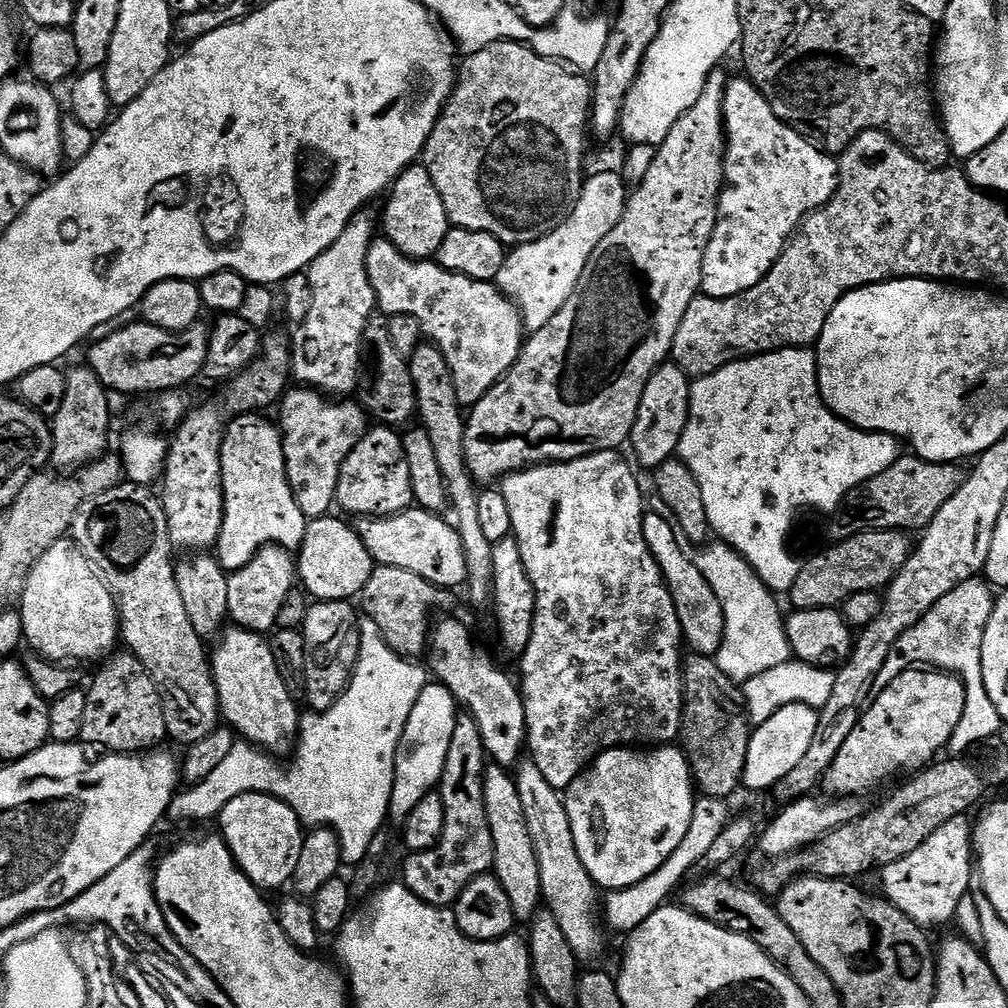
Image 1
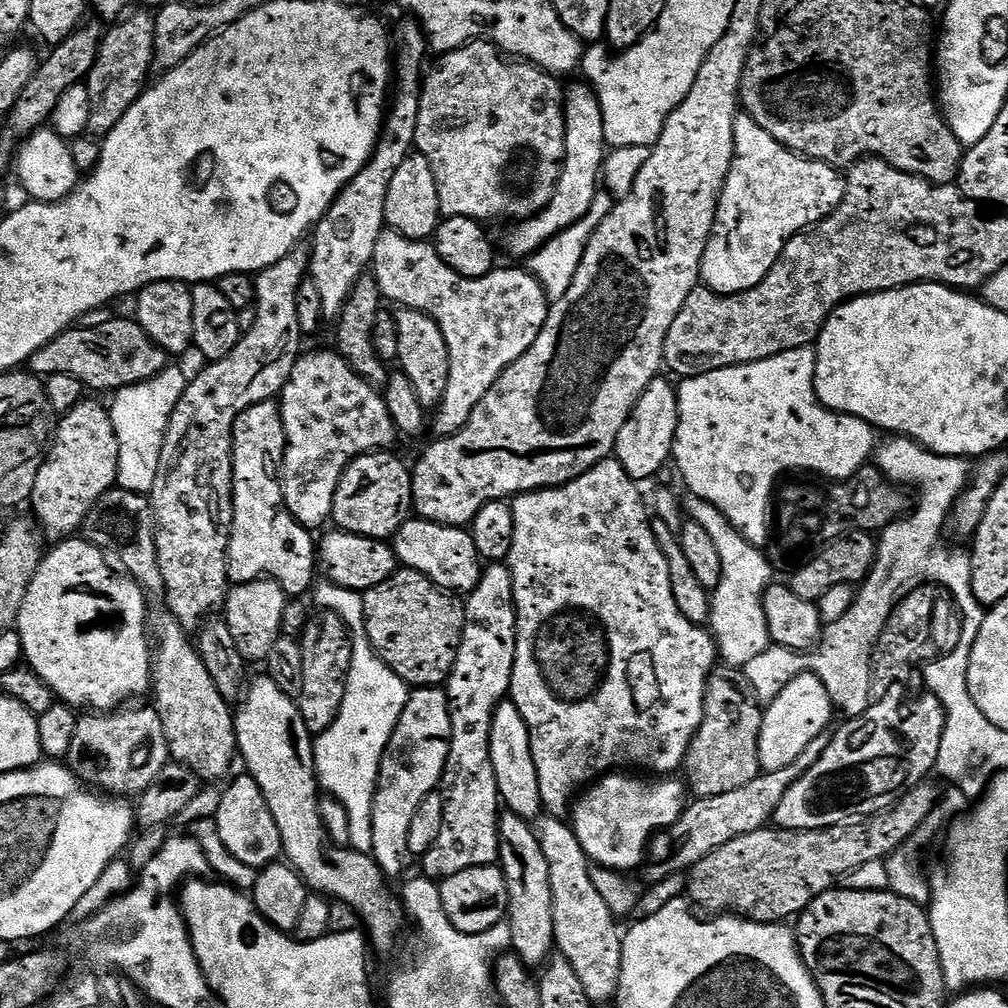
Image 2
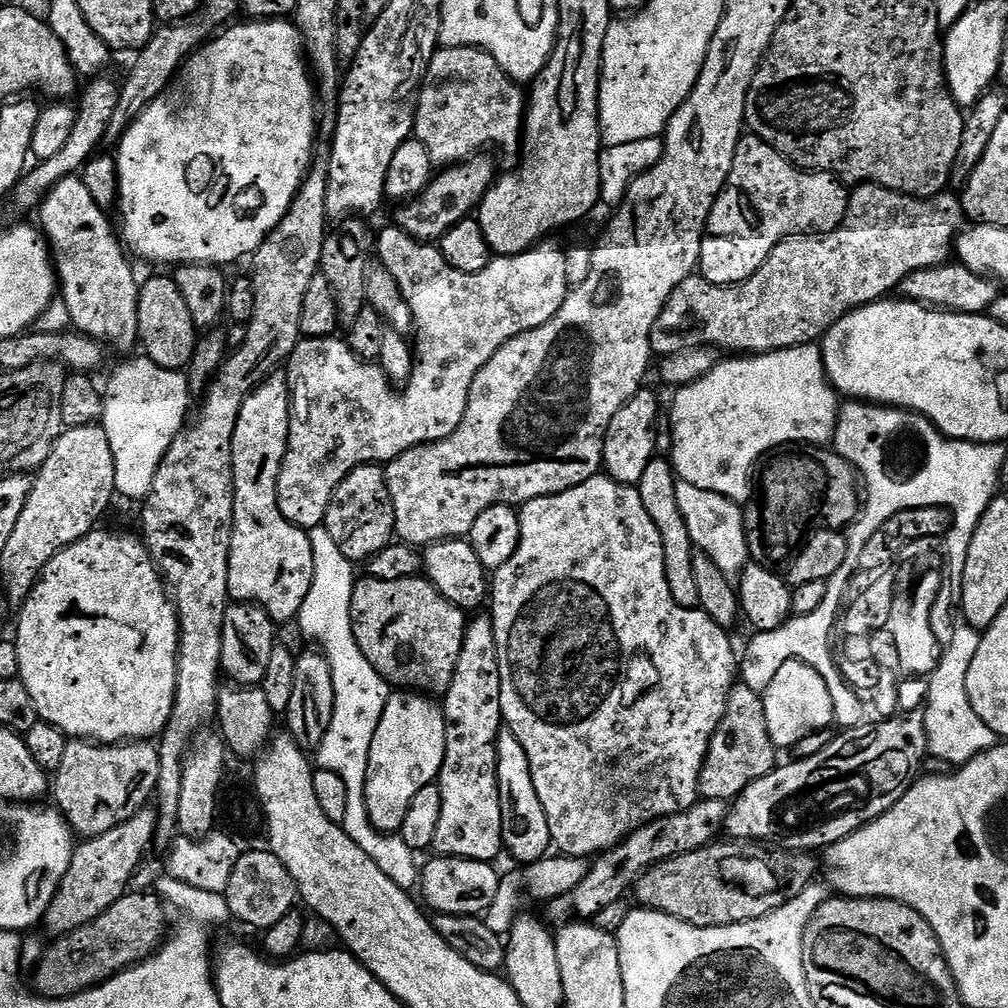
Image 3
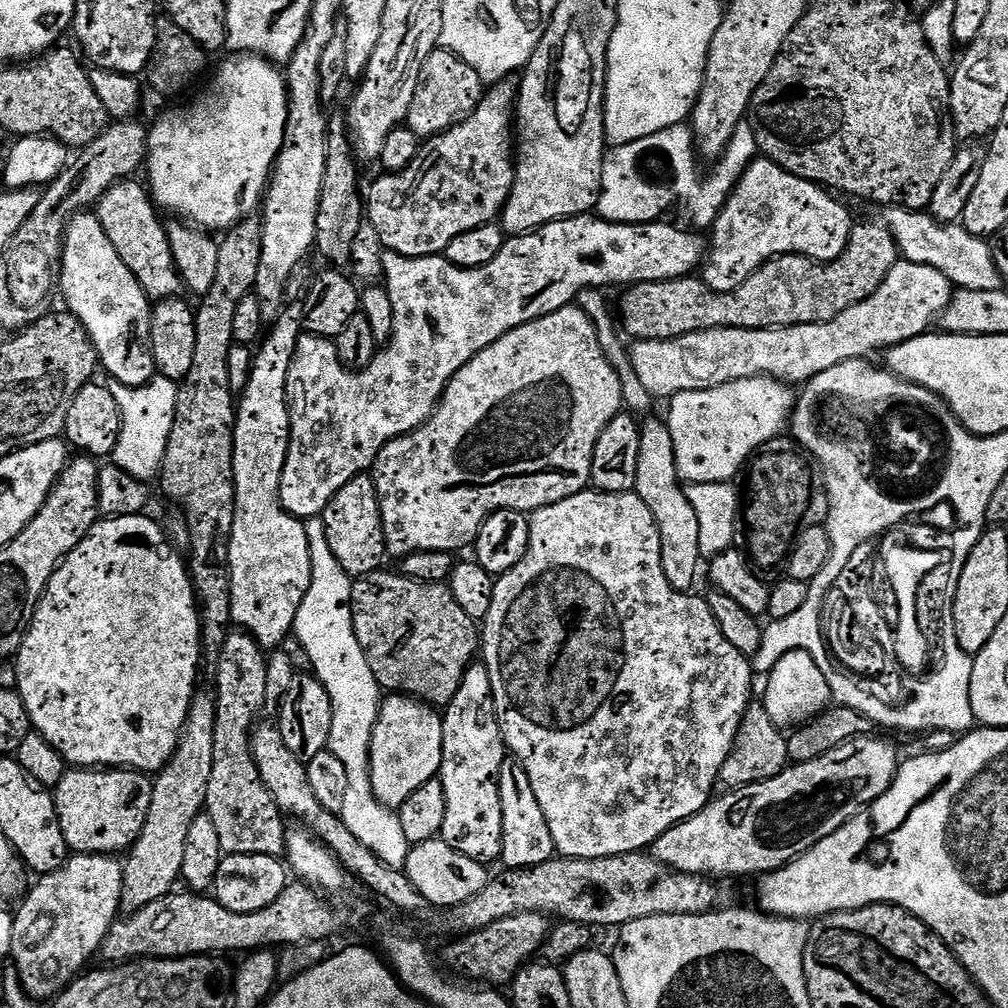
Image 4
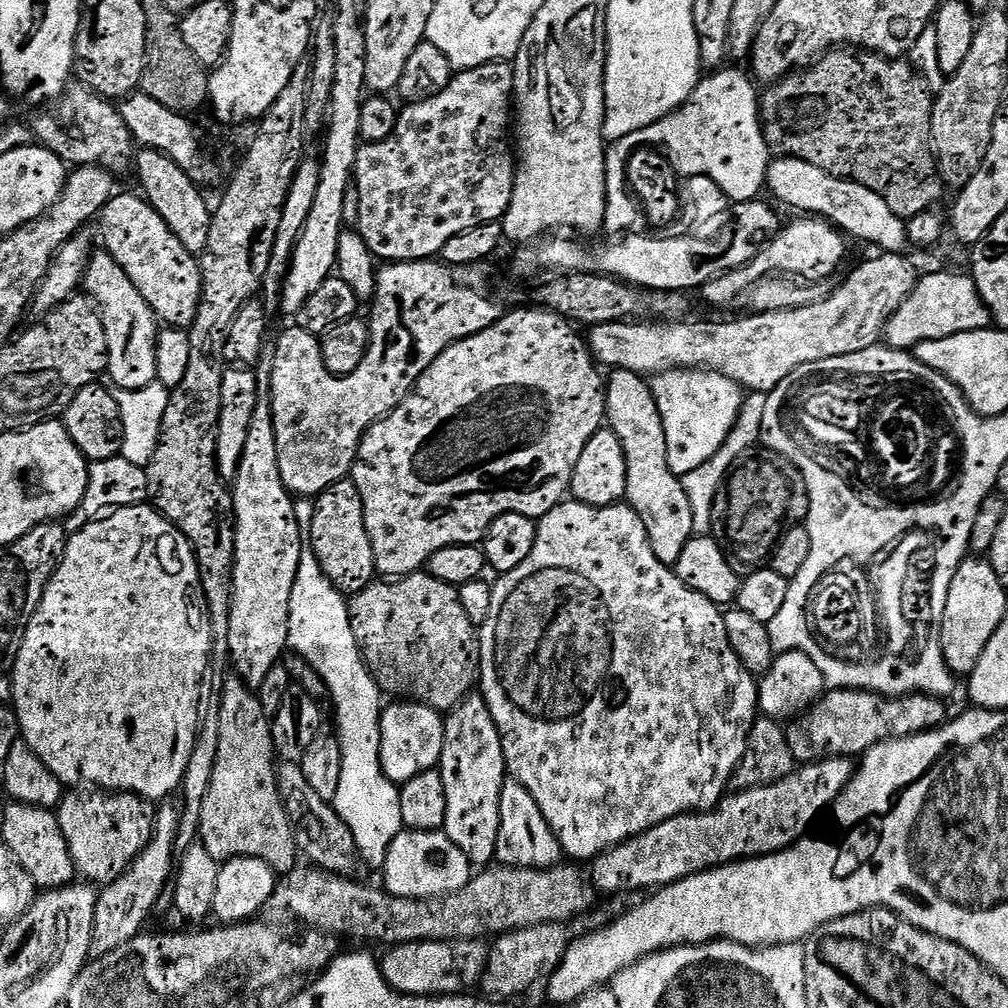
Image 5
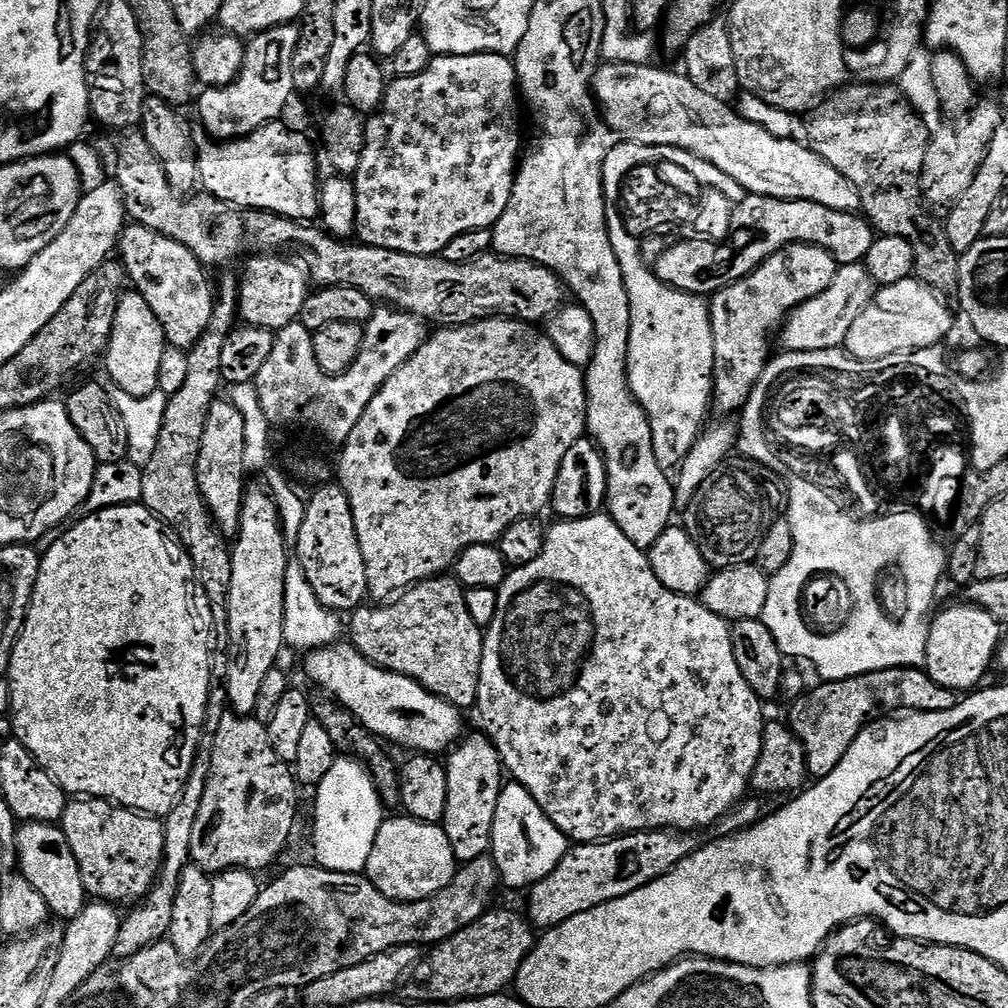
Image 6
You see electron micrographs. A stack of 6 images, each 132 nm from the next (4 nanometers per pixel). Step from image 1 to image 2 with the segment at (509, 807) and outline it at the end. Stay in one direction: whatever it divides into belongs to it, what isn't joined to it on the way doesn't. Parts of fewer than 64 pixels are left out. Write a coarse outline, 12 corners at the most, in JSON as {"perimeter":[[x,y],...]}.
{"perimeter":[[500,814],[511,951],[553,955],[550,862],[529,821]]}

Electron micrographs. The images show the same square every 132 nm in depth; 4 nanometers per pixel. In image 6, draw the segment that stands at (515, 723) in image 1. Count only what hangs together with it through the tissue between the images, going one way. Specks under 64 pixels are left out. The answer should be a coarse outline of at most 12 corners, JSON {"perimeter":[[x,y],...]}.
{"perimeter":[[521,784],[500,793],[491,859],[531,889],[570,841]]}

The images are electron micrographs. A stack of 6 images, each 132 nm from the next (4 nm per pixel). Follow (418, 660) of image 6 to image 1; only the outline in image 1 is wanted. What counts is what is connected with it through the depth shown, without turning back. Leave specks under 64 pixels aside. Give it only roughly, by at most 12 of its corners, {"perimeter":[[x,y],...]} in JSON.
{"perimeter":[[373,567],[363,615],[405,658],[427,653],[432,611],[453,593]]}

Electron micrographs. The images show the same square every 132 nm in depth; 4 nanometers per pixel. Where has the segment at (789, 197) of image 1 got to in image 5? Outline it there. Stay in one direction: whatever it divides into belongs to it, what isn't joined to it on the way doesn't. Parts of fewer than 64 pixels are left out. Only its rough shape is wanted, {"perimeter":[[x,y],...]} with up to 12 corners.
{"perimeter":[[823,218],[781,227],[748,264],[702,289],[708,304],[781,273],[815,284],[844,260],[841,229]]}

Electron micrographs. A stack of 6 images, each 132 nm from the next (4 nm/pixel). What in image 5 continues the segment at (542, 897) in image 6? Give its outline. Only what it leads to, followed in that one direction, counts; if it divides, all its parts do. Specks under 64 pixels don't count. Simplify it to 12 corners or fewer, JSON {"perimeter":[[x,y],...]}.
{"perimeter":[[851,759],[675,816],[591,861],[597,893],[659,890],[792,847]]}

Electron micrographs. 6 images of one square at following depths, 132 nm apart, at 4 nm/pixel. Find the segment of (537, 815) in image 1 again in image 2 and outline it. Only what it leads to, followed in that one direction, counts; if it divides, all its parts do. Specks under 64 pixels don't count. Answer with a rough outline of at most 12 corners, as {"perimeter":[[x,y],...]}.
{"perimeter":[[567,819],[538,824],[554,934],[593,1005],[620,990],[622,928]]}

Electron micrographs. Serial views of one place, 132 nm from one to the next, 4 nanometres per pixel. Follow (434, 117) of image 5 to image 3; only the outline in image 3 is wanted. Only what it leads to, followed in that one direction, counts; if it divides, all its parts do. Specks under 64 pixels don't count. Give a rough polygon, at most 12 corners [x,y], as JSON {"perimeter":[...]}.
{"perimeter":[[485,154],[445,167],[401,203],[395,227],[439,241],[497,179]]}

